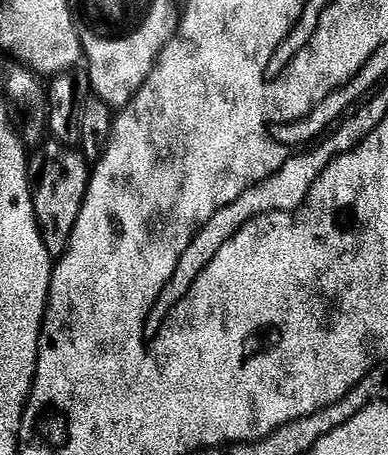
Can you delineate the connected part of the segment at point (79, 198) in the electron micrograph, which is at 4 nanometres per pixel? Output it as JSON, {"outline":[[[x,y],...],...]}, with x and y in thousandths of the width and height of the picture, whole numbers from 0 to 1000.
{"outline":[[[137,305],[121,308],[98,334],[108,336],[90,345],[85,338],[82,345],[82,380],[93,391],[88,462],[129,563],[147,569],[162,565],[180,545],[180,510],[196,499],[196,481],[206,481],[237,371],[198,325],[160,319]]]}

